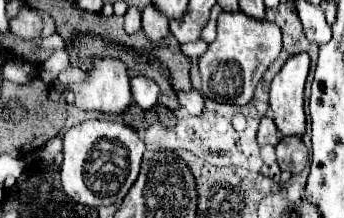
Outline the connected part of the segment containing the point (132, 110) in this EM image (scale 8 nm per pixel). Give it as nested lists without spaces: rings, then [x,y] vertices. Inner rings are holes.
[[[131,105],[125,113],[121,113],[121,117],[123,117],[123,121],[125,121],[127,125],[131,125],[131,127],[137,129],[137,131],[143,131],[143,129],[147,129],[153,121],[159,121],[159,115],[157,115],[155,109],[143,111],[143,109],[139,109],[137,105]]]

